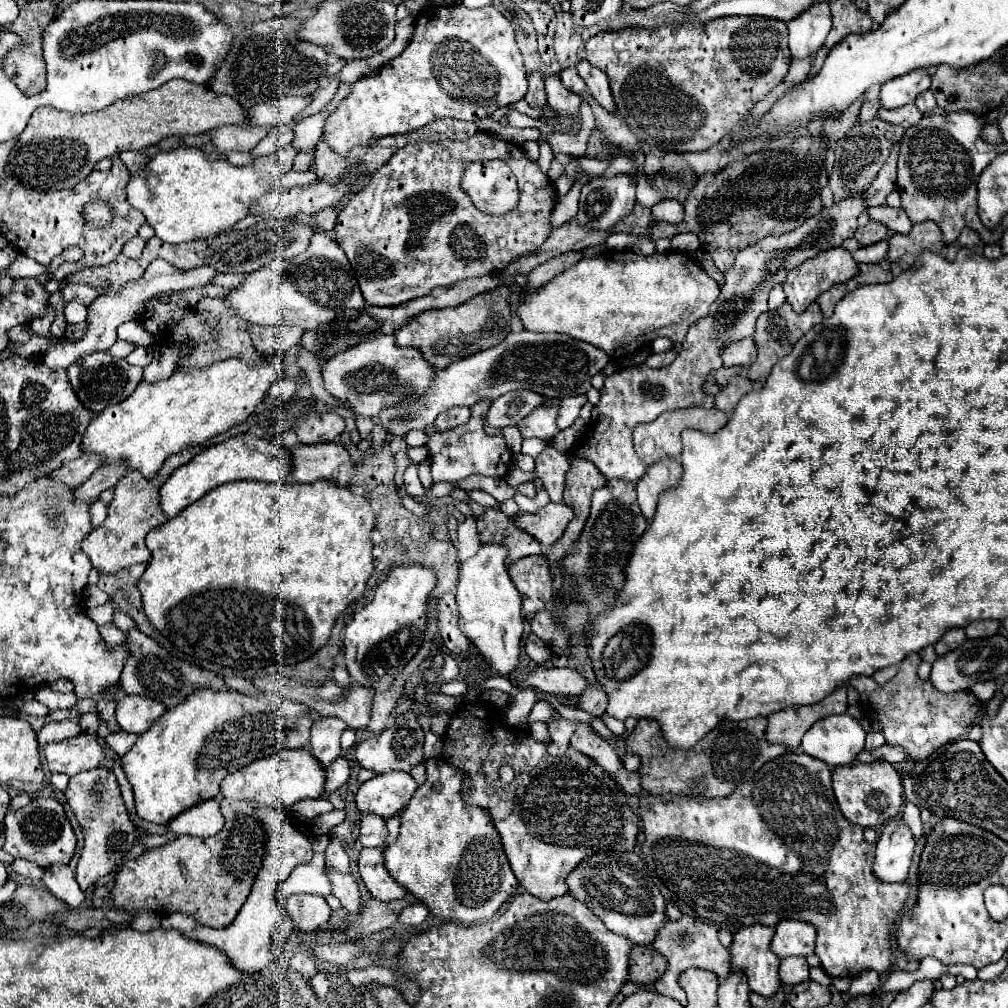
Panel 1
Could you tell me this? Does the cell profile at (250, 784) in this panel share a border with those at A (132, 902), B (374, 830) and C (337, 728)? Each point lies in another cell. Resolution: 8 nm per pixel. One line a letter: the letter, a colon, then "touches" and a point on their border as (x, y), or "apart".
A: touches (244, 800)
B: apart
C: touches (315, 758)

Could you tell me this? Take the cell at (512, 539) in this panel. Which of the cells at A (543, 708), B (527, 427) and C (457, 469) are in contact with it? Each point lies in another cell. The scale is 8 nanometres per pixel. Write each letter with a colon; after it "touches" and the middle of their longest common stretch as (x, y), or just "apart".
A: apart
B: apart
C: apart

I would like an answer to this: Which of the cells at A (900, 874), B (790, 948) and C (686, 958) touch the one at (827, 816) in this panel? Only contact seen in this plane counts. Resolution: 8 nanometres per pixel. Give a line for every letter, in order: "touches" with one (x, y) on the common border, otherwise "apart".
A: touches (876, 875)
B: touches (806, 922)
C: touches (706, 919)

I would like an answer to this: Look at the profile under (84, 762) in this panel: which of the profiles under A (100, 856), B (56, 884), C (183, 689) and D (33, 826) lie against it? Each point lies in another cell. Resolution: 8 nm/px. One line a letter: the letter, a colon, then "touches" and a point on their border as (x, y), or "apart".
A: touches (85, 770)
B: apart
C: apart
D: apart

